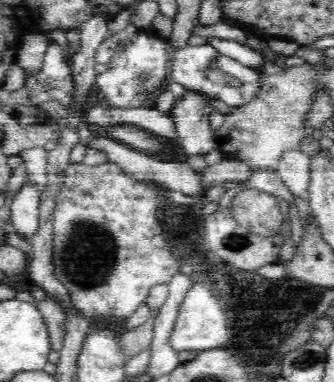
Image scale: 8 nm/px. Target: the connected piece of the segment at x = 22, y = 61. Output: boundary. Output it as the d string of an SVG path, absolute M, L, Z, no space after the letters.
M22 34L16 57L18 66L23 68L30 76L40 72L43 66L43 55L48 48L49 42L49 37L44 36L44 34Z

